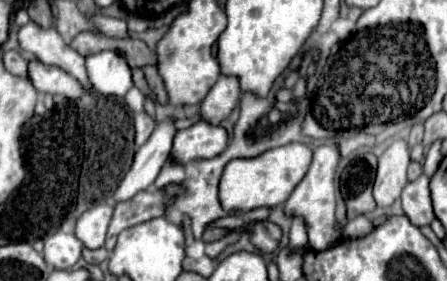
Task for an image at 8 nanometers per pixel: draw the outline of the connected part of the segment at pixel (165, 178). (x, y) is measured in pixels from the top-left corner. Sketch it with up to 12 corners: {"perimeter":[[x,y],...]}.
{"perimeter":[[166,162],[154,188],[166,184],[180,184],[186,180],[184,168],[174,162]]}

